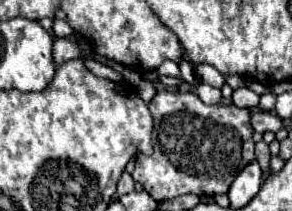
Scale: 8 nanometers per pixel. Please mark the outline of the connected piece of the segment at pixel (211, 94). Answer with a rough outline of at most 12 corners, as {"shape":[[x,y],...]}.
{"shape":[[196,84],[196,94],[204,104],[218,104],[220,88]]}

